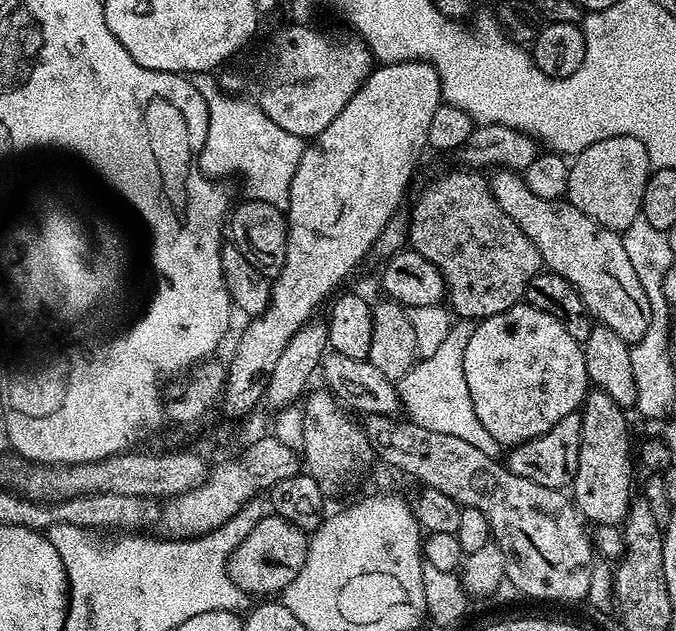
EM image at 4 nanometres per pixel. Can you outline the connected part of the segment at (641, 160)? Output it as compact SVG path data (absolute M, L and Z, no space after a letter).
M602 138L602 142L594 142L586 146L586 150L577 152L571 161L566 198L578 206L582 214L594 218L594 222L606 226L611 232L623 234L634 218L642 215L642 198L646 194L646 182L652 171L646 146L642 146L638 138Z

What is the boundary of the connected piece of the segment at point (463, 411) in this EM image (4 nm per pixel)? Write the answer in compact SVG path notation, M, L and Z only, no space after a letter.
M468 322L453 323L450 334L438 345L434 354L417 359L416 365L398 381L398 391L403 411L412 423L426 430L438 430L438 434L454 434L482 450L482 454L499 457L501 445L482 426L478 414L474 414L474 402L470 402L470 389L462 374L462 354L466 354L466 342L470 342L473 325Z

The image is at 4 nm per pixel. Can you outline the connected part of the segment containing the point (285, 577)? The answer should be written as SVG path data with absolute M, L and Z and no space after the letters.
M266 514L258 526L254 526L254 530L242 538L238 550L230 554L228 573L234 586L252 598L272 598L275 592L276 595L283 593L284 588L294 582L298 570L302 570L302 562L306 562L309 539L309 533L294 526L294 522L286 522L286 518L275 514Z

